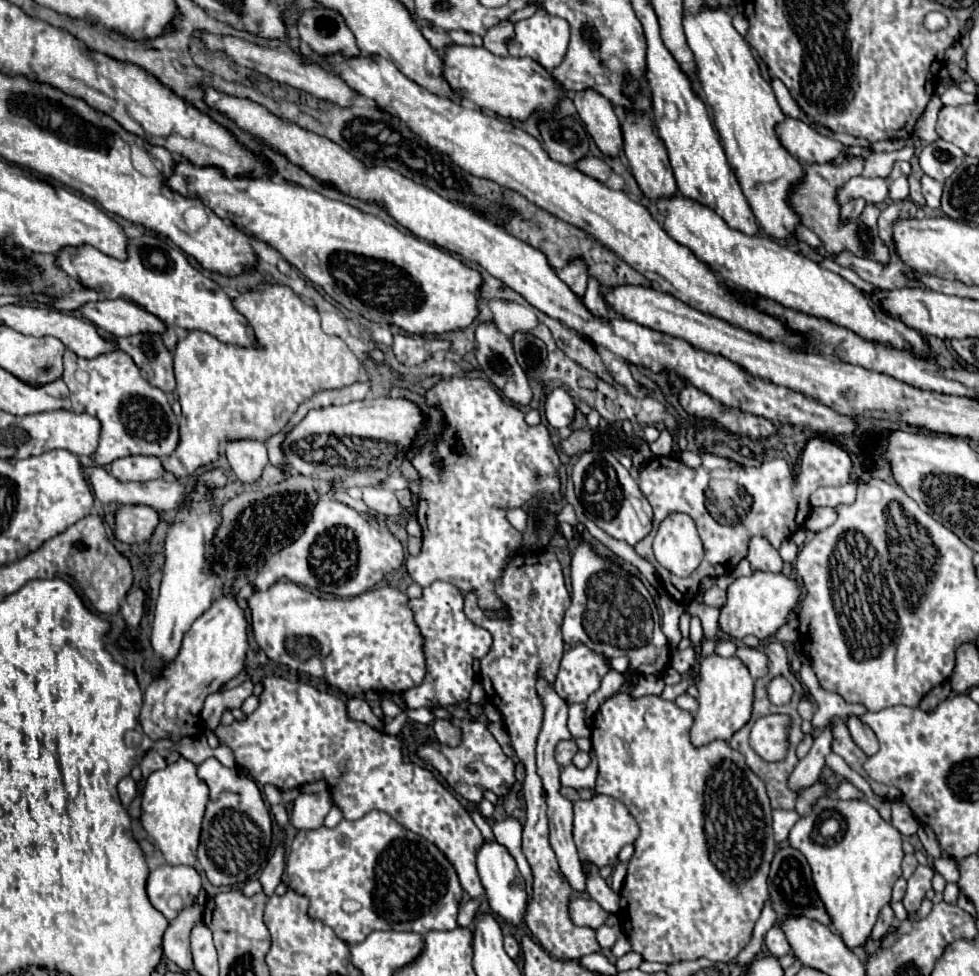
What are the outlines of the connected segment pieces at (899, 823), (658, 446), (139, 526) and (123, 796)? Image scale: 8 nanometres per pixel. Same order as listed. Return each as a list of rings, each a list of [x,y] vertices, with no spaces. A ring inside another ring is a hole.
[[[894,800],[892,802],[892,816],[890,824],[902,834],[902,836],[914,836],[918,830],[918,820],[910,812],[908,804],[904,800]]]
[[[662,431],[658,440],[649,445],[650,450],[655,456],[669,456],[672,451],[673,436],[670,433],[670,442],[662,442]]]
[[[130,506],[116,514],[116,538],[126,544],[138,544],[152,536],[158,526],[158,514],[150,506]]]
[[[126,776],[118,782],[118,794],[122,804],[128,808],[132,804],[132,800],[136,798],[136,782],[132,780],[132,776]]]

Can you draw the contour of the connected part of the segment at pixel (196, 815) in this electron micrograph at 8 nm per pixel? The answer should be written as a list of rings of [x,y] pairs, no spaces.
[[[184,758],[148,776],[142,796],[140,824],[168,864],[196,864],[196,848],[200,842],[200,826],[206,804],[208,788],[198,780],[196,766]]]

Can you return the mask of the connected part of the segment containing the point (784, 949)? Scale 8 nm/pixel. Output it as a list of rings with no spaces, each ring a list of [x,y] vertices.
[[[774,924],[774,926],[768,930],[768,934],[766,934],[766,946],[768,946],[770,954],[772,954],[772,956],[778,956],[778,958],[792,952],[786,936],[782,934],[782,930],[780,930],[776,924]]]

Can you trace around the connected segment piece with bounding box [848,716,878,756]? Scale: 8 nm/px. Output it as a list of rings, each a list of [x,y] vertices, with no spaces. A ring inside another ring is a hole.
[[[850,716],[850,720],[848,720],[848,730],[850,730],[852,740],[854,740],[868,756],[872,756],[872,754],[878,752],[876,734],[874,734],[866,724],[862,724],[856,716]]]

